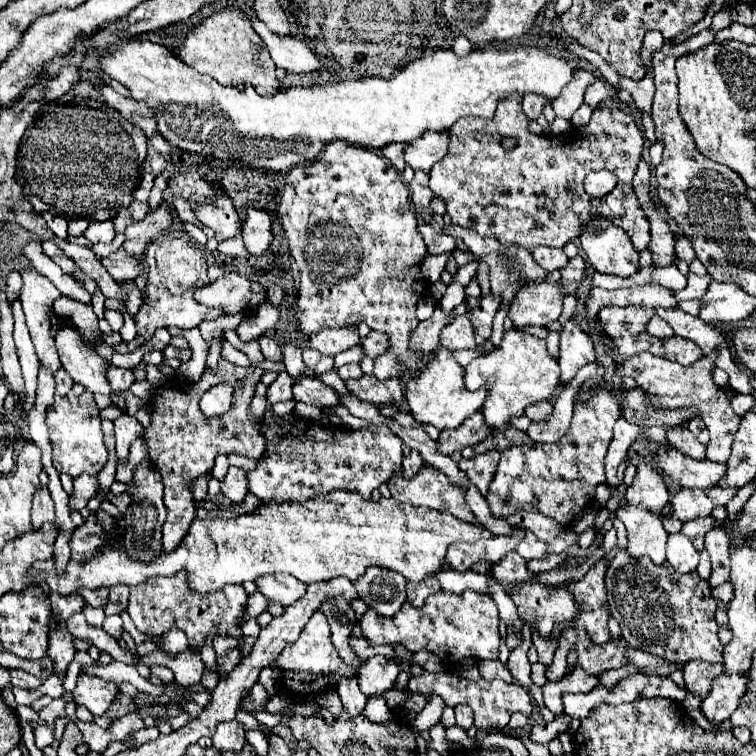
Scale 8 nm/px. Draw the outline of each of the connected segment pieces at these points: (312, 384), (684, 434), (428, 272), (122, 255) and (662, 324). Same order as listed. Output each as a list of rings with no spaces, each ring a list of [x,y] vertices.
[[[302,376],[294,382],[294,398],[318,408],[324,406],[340,406],[340,396],[332,386],[326,386],[314,376]]]
[[[678,428],[678,430],[668,432],[668,442],[672,448],[684,452],[686,456],[690,456],[694,460],[706,458],[706,446],[688,428]]]
[[[448,254],[426,256],[426,260],[424,260],[424,264],[422,264],[422,274],[424,274],[424,278],[426,278],[430,284],[438,282],[438,280],[440,280],[440,272],[444,270],[446,262],[448,262]]]
[[[124,248],[110,254],[108,258],[102,258],[102,266],[110,272],[110,276],[114,276],[116,282],[134,280],[142,272],[140,262],[134,256],[130,256]]]
[[[650,320],[646,329],[651,335],[658,338],[669,338],[674,335],[672,328],[664,320]]]

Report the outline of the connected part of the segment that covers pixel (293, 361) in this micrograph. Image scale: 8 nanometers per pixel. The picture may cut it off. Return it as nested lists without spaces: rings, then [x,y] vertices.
[[[286,344],[282,346],[282,354],[284,354],[284,368],[288,370],[288,374],[296,374],[296,376],[302,376],[304,370],[306,370],[306,364],[302,360],[302,350],[294,344]]]

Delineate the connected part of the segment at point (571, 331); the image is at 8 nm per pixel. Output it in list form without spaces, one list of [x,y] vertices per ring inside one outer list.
[[[568,320],[560,334],[560,356],[558,356],[558,364],[562,372],[560,382],[568,384],[582,366],[594,360],[596,360],[596,352],[592,338],[576,324],[576,320]]]

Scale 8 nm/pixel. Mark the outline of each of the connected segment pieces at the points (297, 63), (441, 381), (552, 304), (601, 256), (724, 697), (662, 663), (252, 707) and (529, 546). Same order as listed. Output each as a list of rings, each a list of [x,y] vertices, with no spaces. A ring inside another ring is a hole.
[[[252,14],[248,16],[248,24],[262,38],[262,42],[266,44],[278,68],[288,70],[288,72],[314,72],[320,68],[316,54],[304,42],[292,36],[278,36],[260,18]]]
[[[444,346],[436,348],[428,366],[416,378],[410,378],[406,382],[406,402],[410,404],[412,416],[418,422],[436,426],[438,430],[450,430],[450,428],[458,428],[470,414],[482,408],[488,390],[486,388],[476,392],[466,390],[464,372],[466,370],[454,360],[454,354],[450,350],[446,350]]]
[[[542,282],[524,286],[518,290],[510,304],[508,316],[516,328],[522,326],[546,326],[562,314],[562,286],[560,282]]]
[[[608,220],[588,222],[580,236],[580,246],[588,262],[602,274],[628,278],[638,270],[640,252],[634,250],[630,236]]]
[[[748,674],[740,676],[718,676],[712,682],[712,692],[702,700],[700,710],[706,714],[712,722],[722,722],[732,716],[732,712],[738,708],[738,702],[746,694],[748,688]]]
[[[628,650],[626,654],[630,658],[632,664],[636,664],[640,668],[640,672],[646,672],[646,674],[660,674],[660,676],[670,676],[672,672],[672,664],[666,662],[664,658],[658,658],[658,656],[652,656],[652,654],[646,654],[646,652],[640,652],[640,650]]]
[[[254,684],[248,692],[248,698],[244,698],[240,710],[242,712],[248,712],[248,714],[254,714],[256,710],[264,710],[266,708],[266,702],[270,700],[270,694],[264,690],[262,684]]]
[[[522,528],[522,532],[524,532],[524,538],[522,538],[522,542],[518,544],[516,552],[518,552],[526,562],[530,562],[530,560],[534,560],[534,558],[546,558],[546,554],[548,554],[546,544],[540,542],[530,530],[524,530],[524,528]]]

